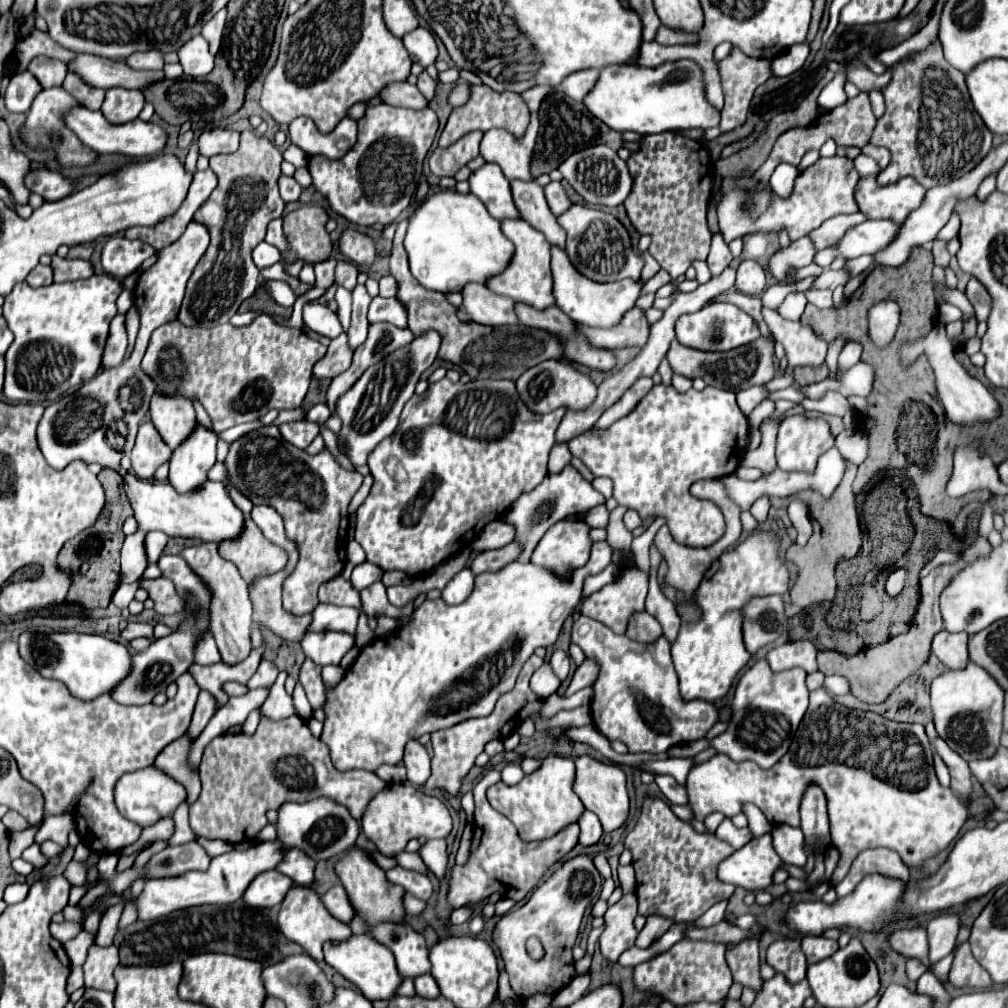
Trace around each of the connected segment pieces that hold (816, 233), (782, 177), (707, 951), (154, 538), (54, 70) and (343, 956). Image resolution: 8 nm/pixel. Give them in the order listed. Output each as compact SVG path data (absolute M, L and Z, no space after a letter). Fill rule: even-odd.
M856 211L856 213L852 213L852 215L830 217L828 221L822 223L822 227L814 229L808 237L812 239L812 243L814 243L816 249L824 249L824 247L826 247L826 241L838 241L838 239L846 233L846 229L850 229L850 227L862 223L864 219L866 219L866 217L864 217L860 211Z
M780 163L776 167L776 171L772 173L772 179L770 179L770 187L776 191L776 195L780 199L786 199L792 195L792 189L794 189L794 181L796 177L800 175L800 169L798 167L792 167L788 163Z
M682 939L668 951L634 967L634 987L646 995L662 995L662 999L678 1005L694 1001L722 1001L732 985L732 973L724 959L724 943Z
M150 532L146 536L146 553L150 563L156 563L158 557L164 553L164 547L168 543L168 536L162 532Z
M38 57L38 59L32 59L28 71L40 81L44 89L50 89L50 87L62 87L68 67L64 61L50 59L50 57Z
M354 935L346 943L326 943L324 959L342 977L346 977L350 983L354 983L362 991L362 995L368 997L370 1001L392 999L392 997L396 997L398 987L402 985L402 977L396 969L394 955L390 953L388 947L378 943L374 937L370 939L366 935Z

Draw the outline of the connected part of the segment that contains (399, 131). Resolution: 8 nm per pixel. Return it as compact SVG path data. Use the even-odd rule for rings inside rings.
M390 105L366 107L362 119L358 119L356 145L342 159L328 159L314 155L308 161L312 175L312 187L324 195L330 209L344 219L370 227L374 223L388 225L396 221L412 203L416 187L422 177L422 163L432 147L438 131L438 117L430 107L408 109ZM394 163L400 167L394 167ZM402 165L414 165L410 171L402 171Z

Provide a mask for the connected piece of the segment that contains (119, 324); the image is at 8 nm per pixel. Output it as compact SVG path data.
M116 315L110 323L110 335L106 339L104 355L102 355L102 367L112 369L118 367L128 351L128 339L126 339L126 329L124 329L124 315Z

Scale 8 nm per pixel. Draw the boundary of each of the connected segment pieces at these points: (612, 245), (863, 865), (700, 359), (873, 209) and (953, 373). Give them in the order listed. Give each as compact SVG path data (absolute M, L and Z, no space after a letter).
M572 205L566 213L558 217L558 223L568 233L566 253L572 261L572 265L586 275L592 281L608 283L608 281L620 281L624 277L632 277L634 281L640 281L640 273L644 267L644 261L640 255L632 251L630 235L626 227L610 213L588 209L584 205Z
M882 847L880 849L866 849L854 859L844 881L838 883L836 895L838 897L850 895L856 889L858 881L862 881L866 875L872 875L872 873L878 873L878 875L884 875L890 879L900 879L902 883L910 881L910 871L902 863L902 859L896 851L882 849Z
M758 337L756 341L726 351L726 353L706 353L706 351L694 351L690 347L682 347L678 341L674 341L670 345L670 351L666 353L666 359L672 367L674 373L684 375L688 379L700 377L706 381L706 385L714 385L726 391L740 391L752 385L760 385L760 383L768 383L770 379L774 379L776 375L776 367L774 367L774 345L776 341L772 337Z
M878 175L860 177L854 191L858 209L868 219L890 219L902 223L902 219L922 205L926 189L914 181L914 177L902 177L896 183L880 185Z
M936 325L934 331L930 331L930 335L926 335L924 339L918 339L918 341L912 341L912 343L906 343L902 347L902 357L904 361L910 361L912 357L918 357L918 355L926 355L930 365L934 367L934 373L936 373L936 387L938 387L938 397L944 405L944 411L946 411L946 417L952 421L952 423L958 423L962 427L972 427L972 425L978 425L978 423L988 423L996 417L1000 417L1000 403L992 397L992 393L974 377L970 377L964 367L956 361L954 357L954 351L952 351L952 343L950 339L946 337L944 333L944 325Z

